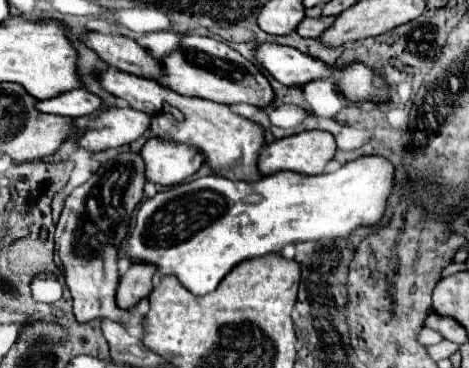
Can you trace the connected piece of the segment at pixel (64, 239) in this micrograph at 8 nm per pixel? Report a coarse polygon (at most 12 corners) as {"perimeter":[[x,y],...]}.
{"perimeter":[[140,153],[76,187],[56,265],[78,323],[128,321],[114,305],[118,249],[144,195]]}

